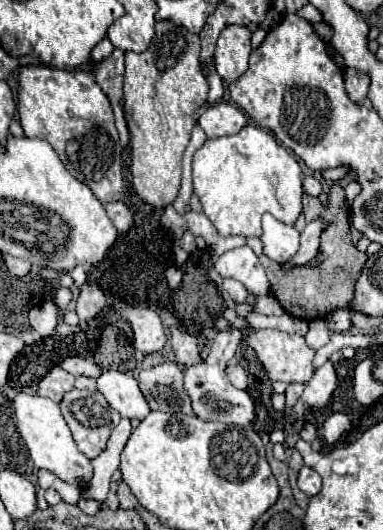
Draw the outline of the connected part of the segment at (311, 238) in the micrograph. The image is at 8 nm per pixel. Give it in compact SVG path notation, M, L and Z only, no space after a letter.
M323 218L311 220L307 224L307 228L301 232L301 248L299 248L299 252L289 262L285 262L283 268L289 270L293 266L303 266L303 264L311 262L319 252L319 238L321 238L321 232L325 230L325 226L327 226L327 222Z

